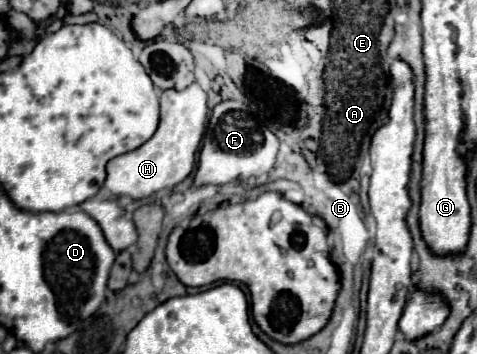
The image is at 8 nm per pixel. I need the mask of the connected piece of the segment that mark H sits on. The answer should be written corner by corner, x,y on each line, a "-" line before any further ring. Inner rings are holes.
193,82
185,90
163,90
161,92
161,122
157,132
133,152
115,156
107,164
105,186
115,196
143,198
163,188
171,188
183,182
195,168
195,158
201,146
201,138
207,126
207,94

